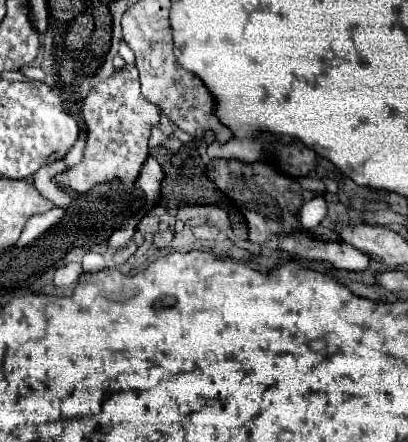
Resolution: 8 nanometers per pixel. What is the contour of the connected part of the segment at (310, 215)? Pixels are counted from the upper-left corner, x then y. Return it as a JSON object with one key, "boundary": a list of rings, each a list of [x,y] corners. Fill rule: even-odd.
{"boundary":[[[313,197],[309,205],[303,205],[299,211],[299,219],[305,227],[319,225],[327,215],[327,203],[323,197]]]}

